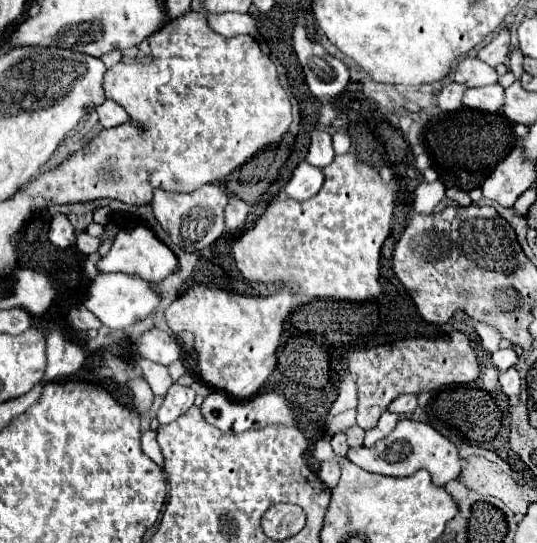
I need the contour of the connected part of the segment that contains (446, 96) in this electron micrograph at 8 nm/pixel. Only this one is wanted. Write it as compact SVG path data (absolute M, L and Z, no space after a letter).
M448 83L440 89L440 93L436 95L438 99L438 109L440 111L456 111L460 105L462 105L462 95L464 95L466 87L460 87L458 83Z

